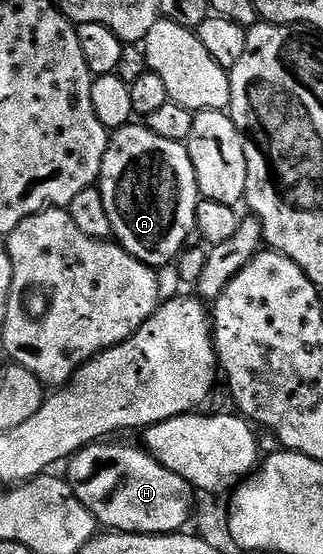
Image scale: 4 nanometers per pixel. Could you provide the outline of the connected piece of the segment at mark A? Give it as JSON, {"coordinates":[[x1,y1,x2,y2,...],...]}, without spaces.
{"coordinates":[[136,124,123,125,111,134,108,150,102,159,98,188,102,200,106,202,112,232,119,245,143,265,161,267,160,265,168,265,173,260,172,265,189,244,188,236,197,232,196,216,202,200,198,175,187,144,162,139,162,135,154,135,147,124]]}

